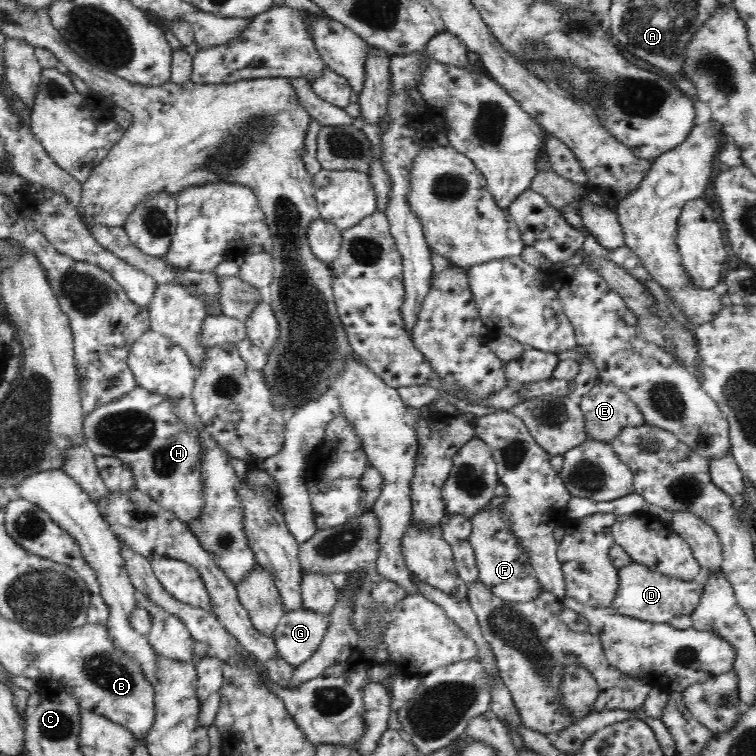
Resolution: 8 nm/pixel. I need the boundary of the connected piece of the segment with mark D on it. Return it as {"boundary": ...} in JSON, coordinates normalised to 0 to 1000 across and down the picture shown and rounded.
{"boundary":[[[836,743],[831,746],[831,749],[820,751],[819,775],[820,778],[817,778],[817,784],[815,784],[815,791],[812,791],[808,803],[811,803],[820,813],[860,824],[885,824],[889,817],[899,816],[903,812],[914,815],[918,811],[918,807],[923,803],[923,799],[926,799],[931,780],[931,776],[923,774],[918,767],[905,770],[896,765],[884,765],[880,759],[866,754],[866,751],[857,751],[843,743]]]}

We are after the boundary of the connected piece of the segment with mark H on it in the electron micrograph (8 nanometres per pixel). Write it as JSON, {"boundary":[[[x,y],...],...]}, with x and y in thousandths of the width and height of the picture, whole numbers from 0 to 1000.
{"boundary":[[[181,512],[175,519],[130,536],[122,545],[115,546],[110,561],[110,575],[112,586],[126,603],[149,603],[172,616],[180,646],[193,651],[202,663],[209,663],[217,673],[230,677],[230,681],[251,696],[271,668],[269,630],[263,620],[267,591],[261,569],[246,563],[234,552],[233,534],[234,526],[214,525]]]}

